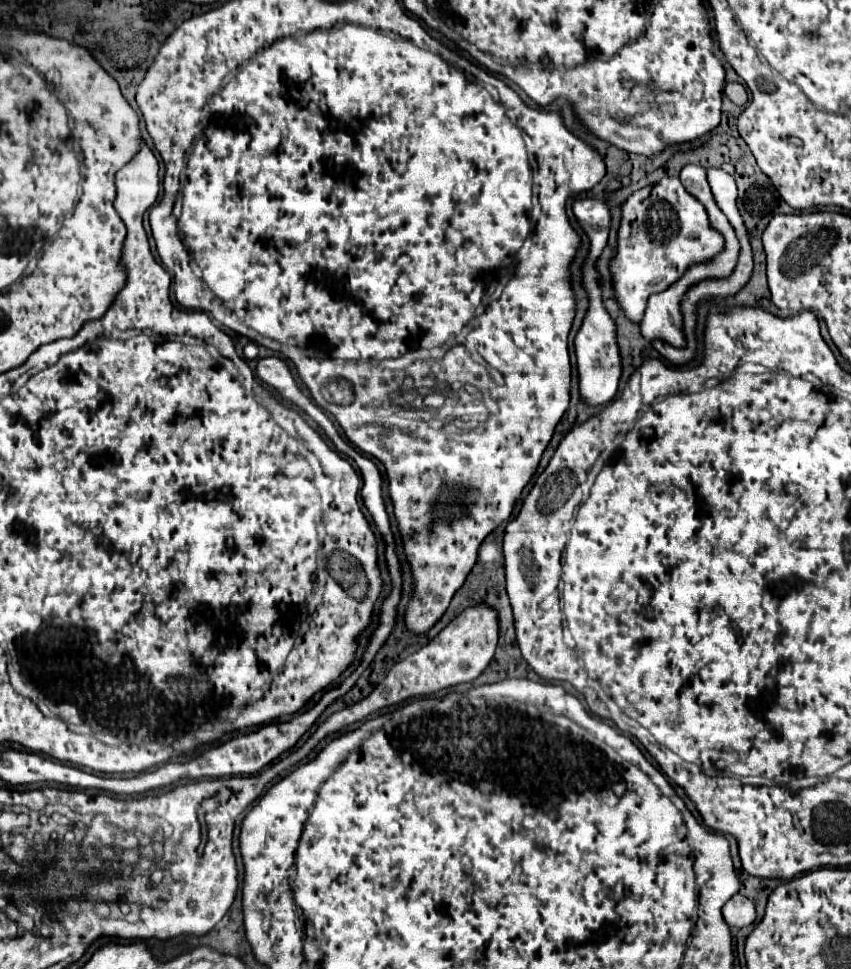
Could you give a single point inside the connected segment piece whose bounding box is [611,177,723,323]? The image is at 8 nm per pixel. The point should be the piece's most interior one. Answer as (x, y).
(664, 230)

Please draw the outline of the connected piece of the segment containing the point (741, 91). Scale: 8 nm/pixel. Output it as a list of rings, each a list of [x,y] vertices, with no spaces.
[[[727,83],[725,85],[725,95],[735,103],[735,105],[745,105],[747,103],[747,91],[741,83]]]

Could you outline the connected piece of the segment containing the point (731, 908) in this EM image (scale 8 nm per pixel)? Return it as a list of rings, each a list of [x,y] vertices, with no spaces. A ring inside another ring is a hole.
[[[733,895],[729,903],[723,907],[723,917],[729,927],[745,927],[755,921],[755,905],[751,899],[743,895]]]

